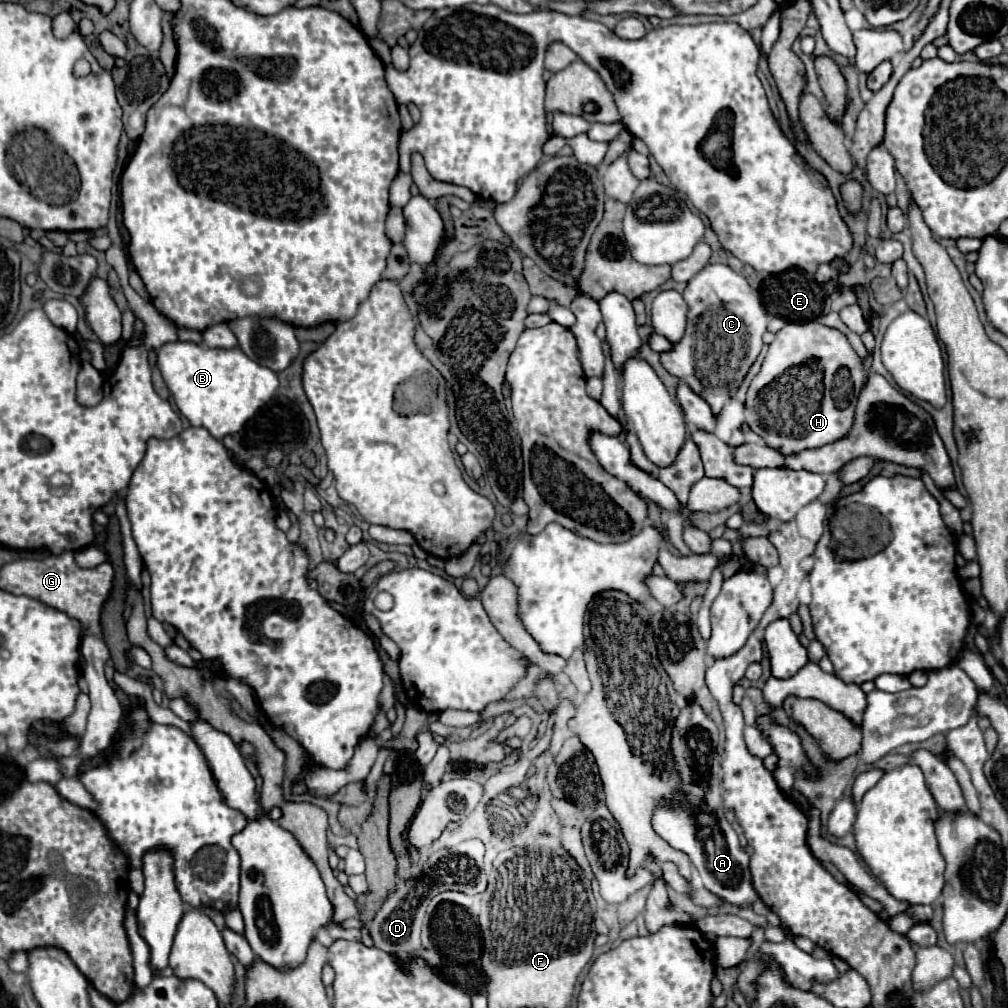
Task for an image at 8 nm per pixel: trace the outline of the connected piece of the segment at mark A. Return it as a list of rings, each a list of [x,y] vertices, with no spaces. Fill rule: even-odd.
[[[690,704],[684,710],[680,710],[680,716],[676,718],[672,730],[672,754],[680,768],[682,790],[686,792],[686,800],[676,810],[658,808],[654,814],[654,830],[668,844],[672,844],[672,848],[690,856],[694,868],[702,878],[702,884],[712,894],[716,894],[732,906],[750,908],[760,896],[754,890],[750,874],[750,856],[742,850],[734,828],[724,816],[726,810],[722,806],[720,794],[720,758],[716,746],[718,728],[702,712],[702,708]]]

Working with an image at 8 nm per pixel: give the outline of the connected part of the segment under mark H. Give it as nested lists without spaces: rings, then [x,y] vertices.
[[[818,320],[808,324],[786,324],[780,332],[776,332],[762,370],[748,388],[744,410],[746,422],[758,436],[762,436],[762,440],[770,448],[778,450],[784,456],[794,456],[810,448],[822,448],[850,434],[856,414],[856,402],[862,388],[864,364],[840,330],[828,328]]]

